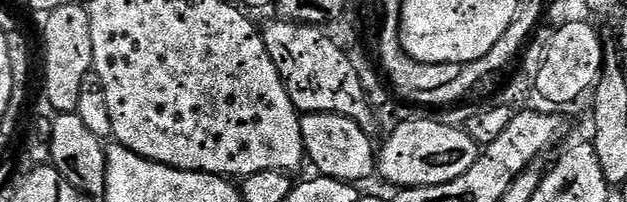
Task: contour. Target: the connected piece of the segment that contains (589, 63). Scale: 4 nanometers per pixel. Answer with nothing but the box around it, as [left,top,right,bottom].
[535,20,605,106]

